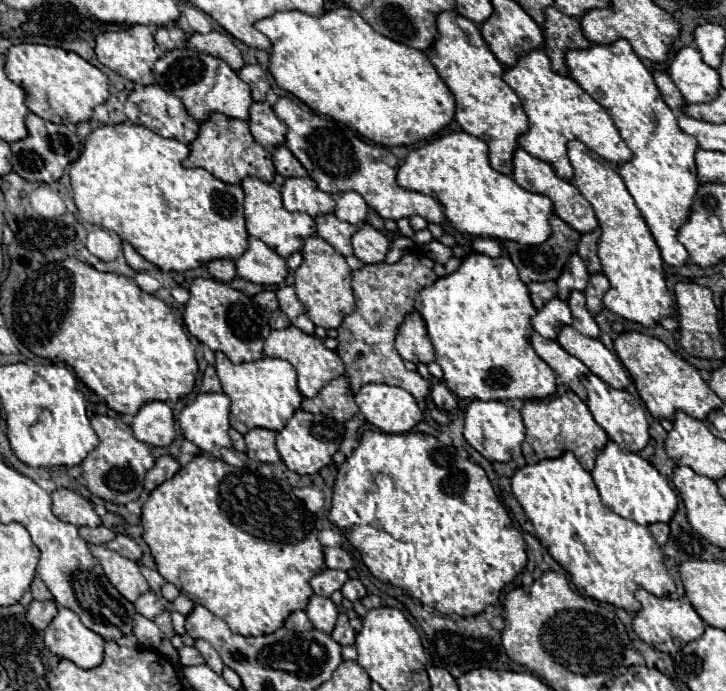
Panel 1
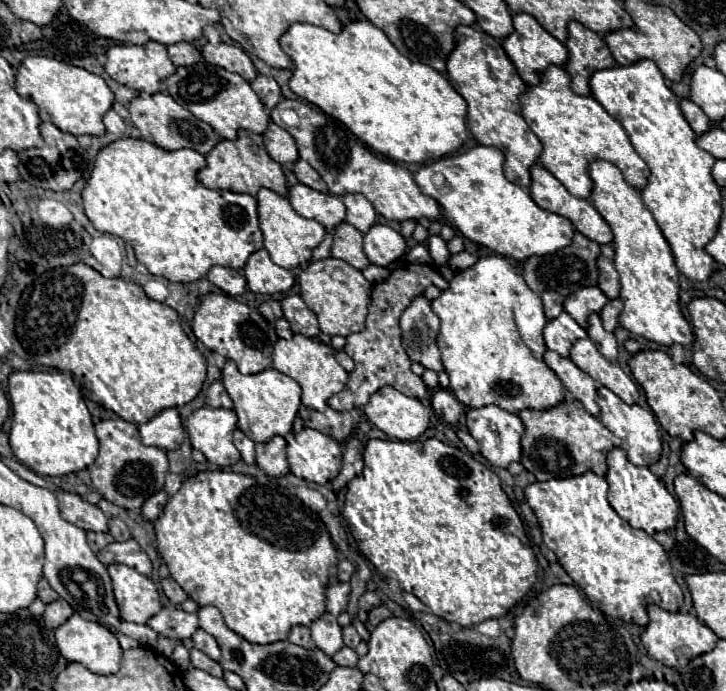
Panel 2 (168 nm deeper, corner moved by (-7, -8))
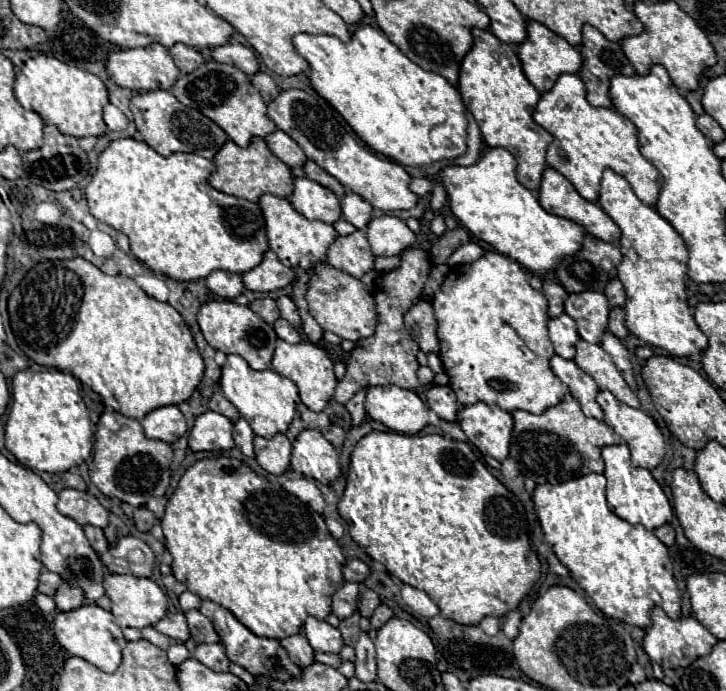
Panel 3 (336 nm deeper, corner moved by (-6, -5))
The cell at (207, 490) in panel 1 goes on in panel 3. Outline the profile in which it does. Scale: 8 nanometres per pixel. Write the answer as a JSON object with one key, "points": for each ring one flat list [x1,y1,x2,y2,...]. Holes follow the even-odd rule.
{"points":[[220,457,220,459,200,459,196,461,182,477,180,483,176,487,176,491,172,493,172,497,166,503,166,515,162,519,162,531,166,537,166,549,172,553,174,561,172,561,172,571,174,577,178,581,182,581,188,591,196,593,202,599,210,599,226,609,230,609,236,619,246,625,252,633,260,635,260,637,268,637,268,639,284,639,290,637,294,633,298,633,306,621,306,617,316,617,316,619,326,619,332,611,332,595,344,585,344,577,342,577,342,565,344,565,344,555,342,549,338,545,338,541,330,535,330,531,326,529,326,523,322,519,320,513,316,513,312,507,308,507,306,503,302,503,298,497,282,491,282,489,274,489,264,477,258,477,254,471,248,469,246,463,238,461,238,459,230,459,230,457]]}

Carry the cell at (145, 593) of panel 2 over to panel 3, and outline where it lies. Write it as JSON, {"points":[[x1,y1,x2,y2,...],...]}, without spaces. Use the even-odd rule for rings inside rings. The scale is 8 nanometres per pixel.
{"points":[[108,575,104,579,106,597,112,601,112,615,120,627,156,625,168,607,168,597,152,579,134,575]]}

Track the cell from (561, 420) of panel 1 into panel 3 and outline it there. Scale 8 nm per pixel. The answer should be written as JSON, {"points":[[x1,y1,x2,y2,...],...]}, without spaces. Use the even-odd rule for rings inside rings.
{"points":[[566,395,562,403,550,407,546,413,532,415,526,411,514,411,512,417,514,431,510,459,518,465,522,475,536,483,558,485,588,473,604,473,604,461,600,457,602,447,622,441,604,421,586,417,572,395]]}

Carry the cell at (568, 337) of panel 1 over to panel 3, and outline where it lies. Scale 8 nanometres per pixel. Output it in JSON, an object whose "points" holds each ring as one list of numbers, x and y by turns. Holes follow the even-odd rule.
{"points":[[580,339,576,345,574,361,582,371,586,371,598,383,600,389,608,389,610,393,614,393,614,397,618,397,618,401,630,407,636,407,636,409,640,407,636,393,626,385,624,377,612,363,610,355,600,345,592,345]]}

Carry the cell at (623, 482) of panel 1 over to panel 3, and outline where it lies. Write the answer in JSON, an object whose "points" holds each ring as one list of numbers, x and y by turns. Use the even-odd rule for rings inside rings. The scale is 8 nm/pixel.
{"points":[[626,443,602,449,602,459,606,463,604,475,608,479,606,499,608,499,610,509,620,519,624,519,628,523,640,523,650,531,658,529,660,525,664,525,672,519,672,507,670,507,670,501,664,495,662,487,654,481,654,477,650,475,648,469,640,469,630,463,630,451,628,451]]}

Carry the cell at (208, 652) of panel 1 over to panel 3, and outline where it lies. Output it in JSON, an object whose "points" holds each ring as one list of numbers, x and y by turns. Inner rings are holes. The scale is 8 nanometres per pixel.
{"points":[[186,611,186,621,188,621,188,627,192,631,192,639,196,643,218,643,220,637,218,633,214,631,214,625,208,617,204,617,200,611]]}

